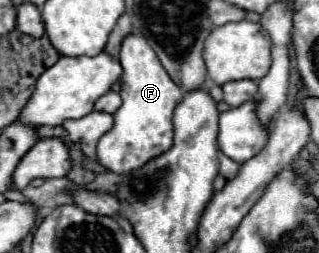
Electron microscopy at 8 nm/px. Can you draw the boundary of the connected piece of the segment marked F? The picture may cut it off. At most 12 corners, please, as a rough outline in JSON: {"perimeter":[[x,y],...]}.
{"perimeter":[[125,37],[121,107],[97,163],[129,173],[173,145],[183,89]]}

